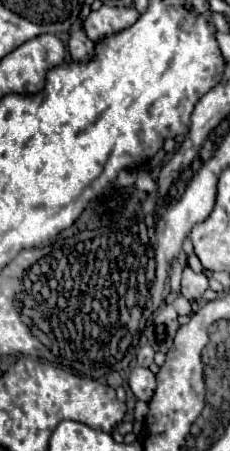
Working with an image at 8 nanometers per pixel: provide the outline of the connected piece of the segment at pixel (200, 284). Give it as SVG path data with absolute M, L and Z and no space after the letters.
M189 267L183 269L181 295L185 299L199 299L207 289L209 289L209 281L207 281L207 275L205 273L195 273Z

